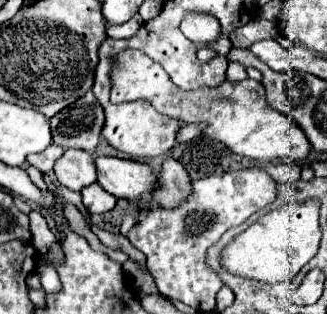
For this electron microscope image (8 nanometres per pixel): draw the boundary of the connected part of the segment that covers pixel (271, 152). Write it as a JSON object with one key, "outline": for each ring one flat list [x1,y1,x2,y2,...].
{"outline":[[125,50,117,56,117,66,111,74,113,88,111,88,111,102,127,102,127,100,149,100,157,112,179,118,185,124,205,124,203,136,225,144,233,154,247,156,261,164,267,162,305,162,311,144,299,126,271,108,265,100,265,88,261,82,251,78,243,82,221,82,215,88,197,88,197,90,179,90,165,74,165,70,151,62,139,50]]}

